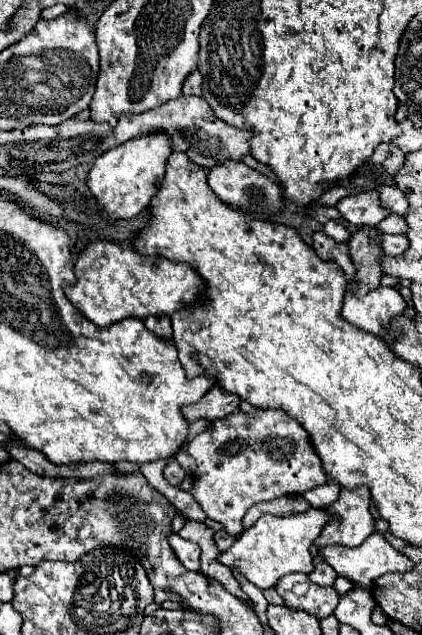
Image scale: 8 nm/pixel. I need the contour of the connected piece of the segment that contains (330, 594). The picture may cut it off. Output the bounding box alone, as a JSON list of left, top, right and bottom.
[275,574,339,618]

